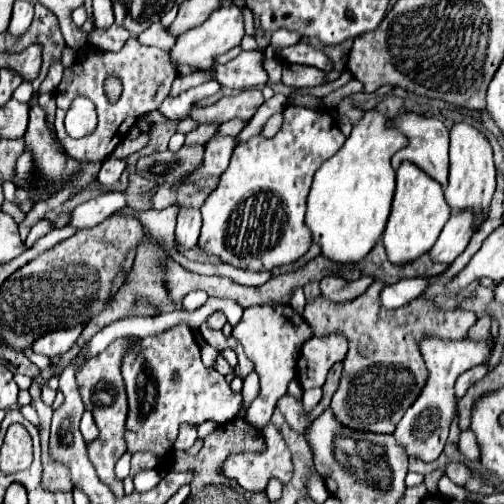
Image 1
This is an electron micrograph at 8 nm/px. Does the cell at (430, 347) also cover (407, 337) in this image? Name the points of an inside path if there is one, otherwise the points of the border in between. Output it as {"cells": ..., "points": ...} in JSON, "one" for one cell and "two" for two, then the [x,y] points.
{"cells":"two","points":[[426,375],[427,373],[425,361],[421,356],[421,351],[418,349],[418,341],[422,337],[439,337],[444,338],[445,340],[457,340]]}

